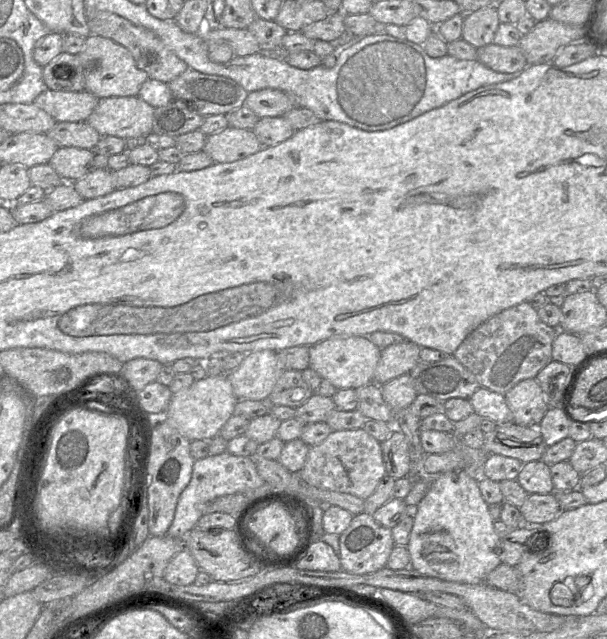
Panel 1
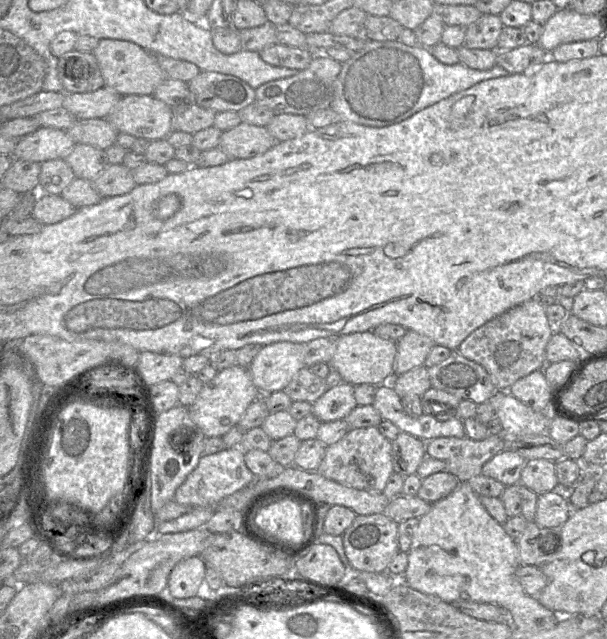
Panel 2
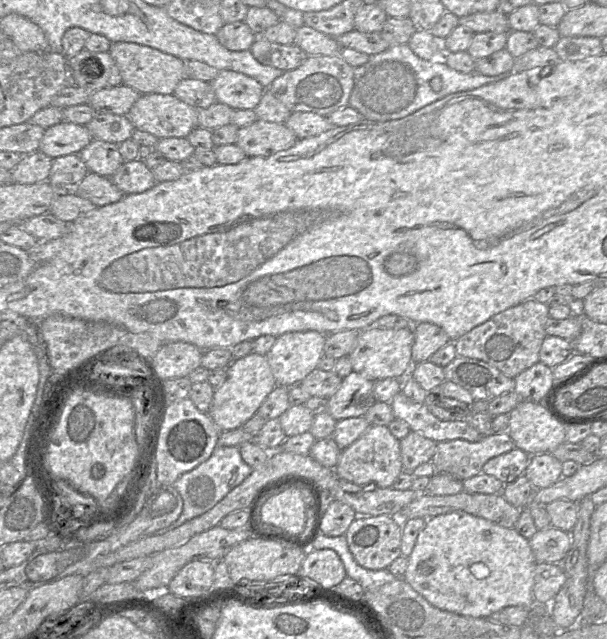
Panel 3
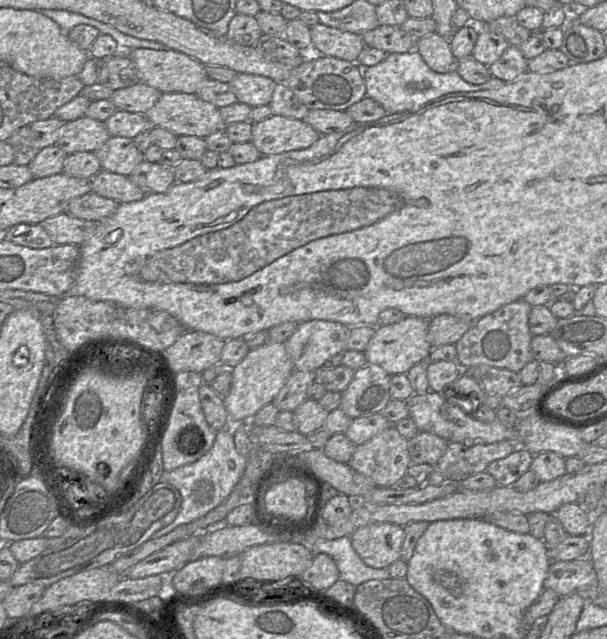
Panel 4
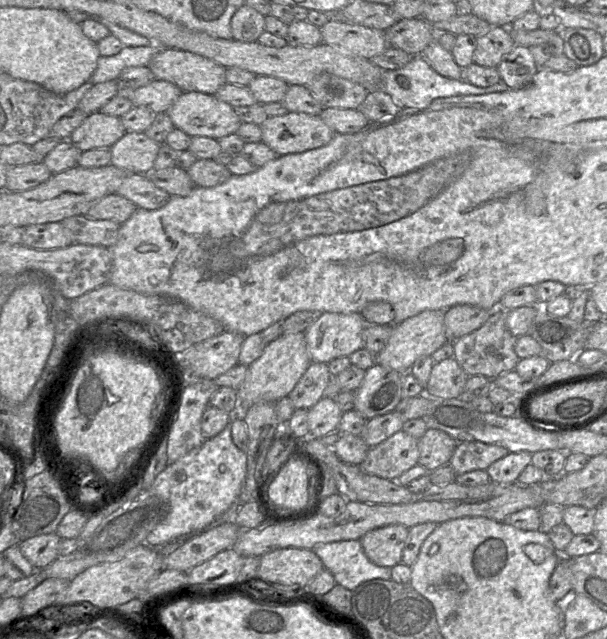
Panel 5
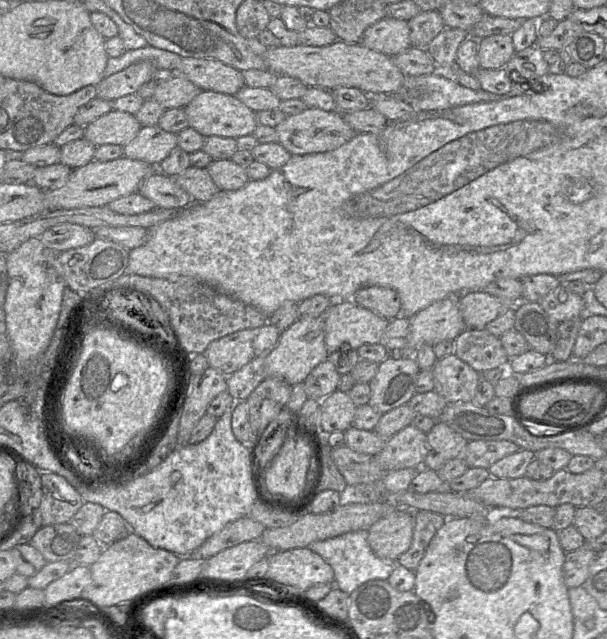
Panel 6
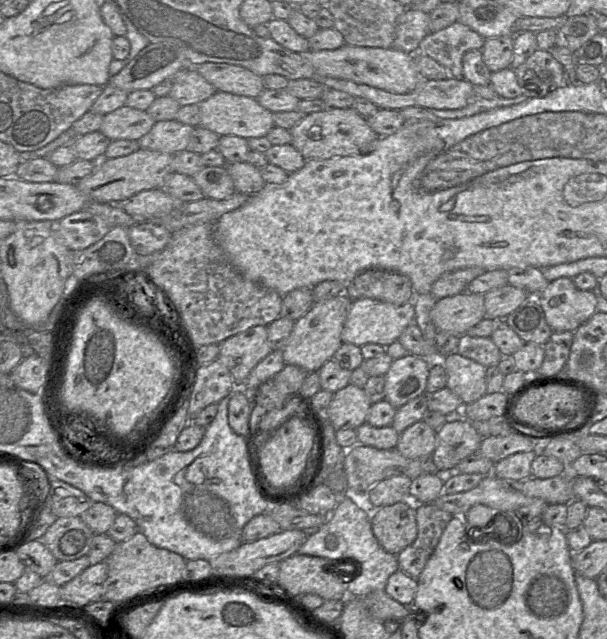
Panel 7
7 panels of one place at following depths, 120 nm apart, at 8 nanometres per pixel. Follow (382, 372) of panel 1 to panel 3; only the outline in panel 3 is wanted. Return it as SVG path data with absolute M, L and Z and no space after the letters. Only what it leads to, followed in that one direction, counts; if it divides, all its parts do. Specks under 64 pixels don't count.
M423 322L412 326L414 332L413 364L428 361L437 350L451 342L448 334L436 324Z

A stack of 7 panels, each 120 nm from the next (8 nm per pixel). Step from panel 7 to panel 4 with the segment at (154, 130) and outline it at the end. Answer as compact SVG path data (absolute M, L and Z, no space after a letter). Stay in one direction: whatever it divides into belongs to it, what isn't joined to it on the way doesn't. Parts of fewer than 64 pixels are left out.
M111 136L95 151L102 170L129 176L144 160L144 153L135 145L133 139Z

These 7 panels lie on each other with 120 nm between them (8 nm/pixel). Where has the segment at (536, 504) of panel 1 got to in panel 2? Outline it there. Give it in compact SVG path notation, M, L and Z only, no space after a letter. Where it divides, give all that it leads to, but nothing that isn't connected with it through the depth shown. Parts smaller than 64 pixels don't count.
M561 490L538 495L534 522L539 527L559 529L570 517L571 505Z

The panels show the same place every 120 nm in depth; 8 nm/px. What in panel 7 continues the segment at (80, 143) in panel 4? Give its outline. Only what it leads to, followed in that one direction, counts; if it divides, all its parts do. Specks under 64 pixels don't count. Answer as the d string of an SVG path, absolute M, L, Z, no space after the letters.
M122 106L103 116L99 132L111 141L124 139L137 141L147 134L156 121L143 110Z

